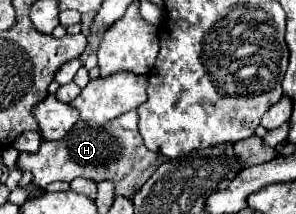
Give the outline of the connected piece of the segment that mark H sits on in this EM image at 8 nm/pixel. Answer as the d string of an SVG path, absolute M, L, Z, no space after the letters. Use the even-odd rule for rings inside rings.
M128 111L126 117L126 131L114 131L108 127L88 125L78 121L76 127L60 141L42 141L36 153L20 153L16 165L20 171L32 173L32 183L38 189L44 189L52 181L72 181L76 177L92 179L92 181L112 181L116 185L116 195L132 197L136 189L140 189L150 175L168 161L160 153L152 153L144 147L144 141L138 133L138 113Z

